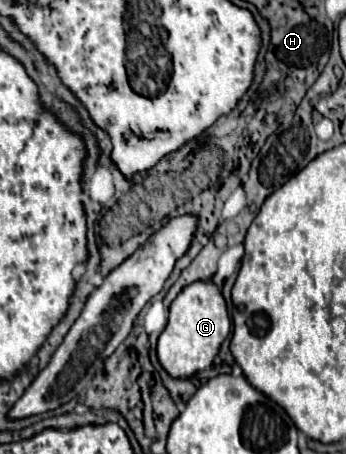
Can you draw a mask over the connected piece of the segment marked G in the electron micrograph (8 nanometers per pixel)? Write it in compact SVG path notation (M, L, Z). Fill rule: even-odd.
M199 280L197 284L185 286L173 304L169 306L169 324L159 336L157 356L161 366L175 378L189 378L195 372L211 366L219 352L221 342L231 332L231 318L227 312L227 302L219 288L211 280Z

